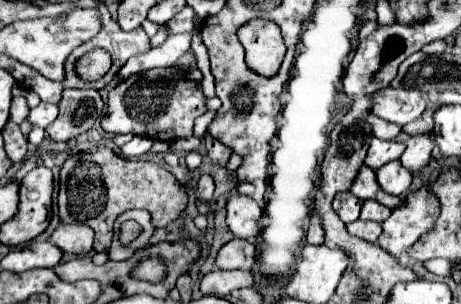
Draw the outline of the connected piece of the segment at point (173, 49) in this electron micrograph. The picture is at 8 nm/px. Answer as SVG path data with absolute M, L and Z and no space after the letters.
M175 34L169 36L161 46L139 54L139 58L131 58L121 70L119 70L119 80L127 80L133 72L143 72L149 68L157 66L173 66L191 46L191 34Z

